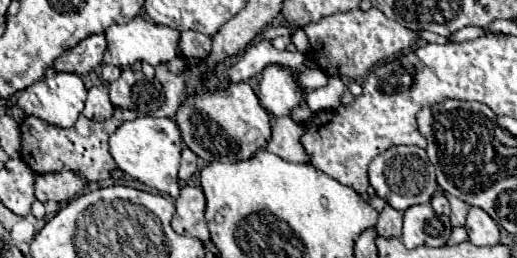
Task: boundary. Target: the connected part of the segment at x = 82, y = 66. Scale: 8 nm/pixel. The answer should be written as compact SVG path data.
M91 35L83 39L79 45L73 49L65 51L61 57L55 59L53 69L63 71L63 73L77 73L77 75L87 75L93 71L97 65L101 65L101 57L107 49L105 35Z

